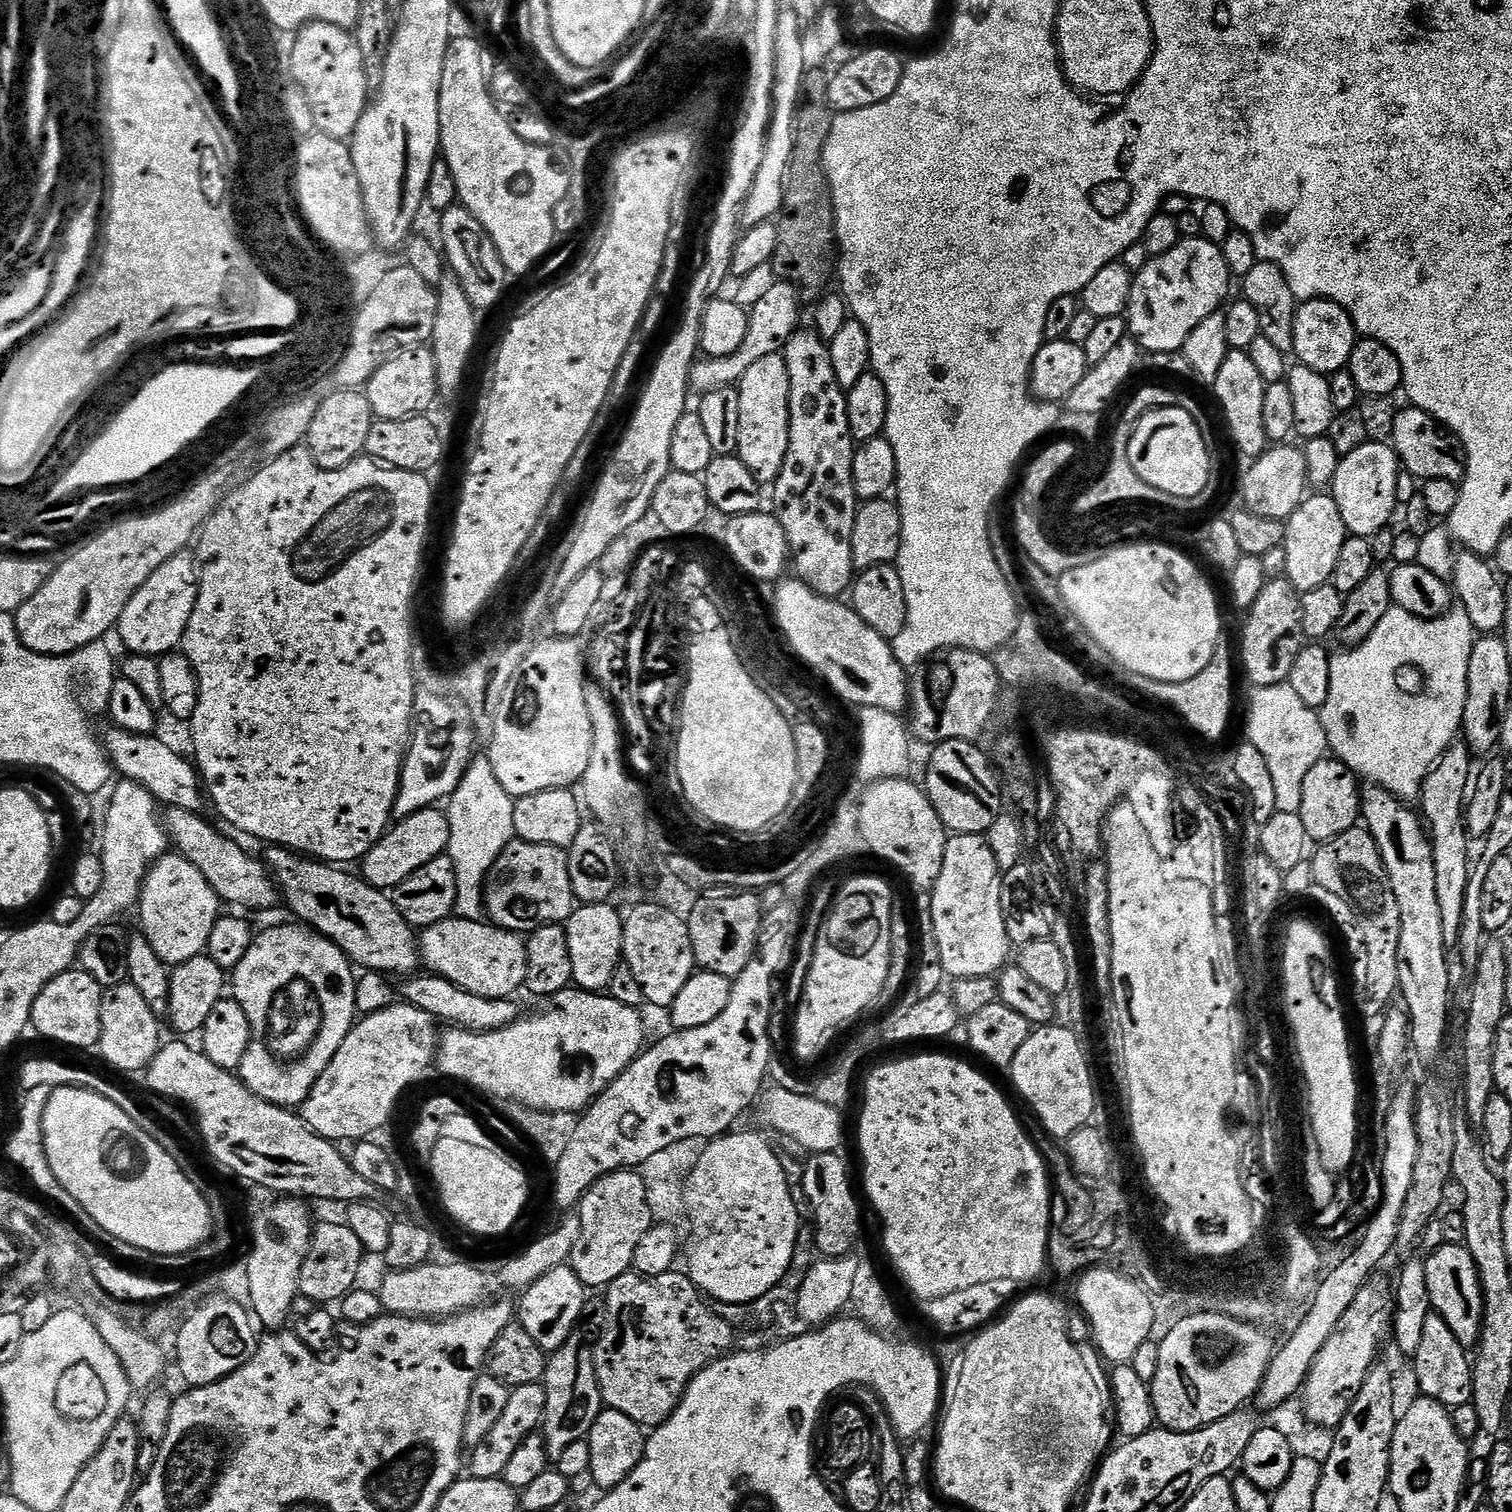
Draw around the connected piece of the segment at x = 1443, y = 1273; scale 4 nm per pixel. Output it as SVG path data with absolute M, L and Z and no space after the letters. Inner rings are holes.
M1443 1244L1436 1251L1429 1251L1424 1260L1426 1290L1431 1311L1434 1311L1454 1330L1454 1338L1469 1350L1475 1349L1483 1326L1483 1290L1474 1258L1461 1244Z

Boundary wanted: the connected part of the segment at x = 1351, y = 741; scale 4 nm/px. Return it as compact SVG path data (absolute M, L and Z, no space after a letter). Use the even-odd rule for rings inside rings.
M1398 607L1389 608L1388 612L1374 626L1374 630L1362 643L1351 650L1335 653L1330 662L1330 694L1326 694L1326 702L1318 709L1321 724L1325 728L1328 747L1331 755L1355 772L1357 777L1363 778L1369 785L1384 788L1390 794L1405 802L1412 802L1419 797L1420 787L1433 764L1440 755L1457 739L1464 723L1464 707L1466 706L1466 690L1468 689L1468 671L1470 670L1470 654L1472 645L1476 643L1478 633L1470 626L1470 617L1462 610L1449 610L1444 616L1433 620L1423 620L1414 614Z

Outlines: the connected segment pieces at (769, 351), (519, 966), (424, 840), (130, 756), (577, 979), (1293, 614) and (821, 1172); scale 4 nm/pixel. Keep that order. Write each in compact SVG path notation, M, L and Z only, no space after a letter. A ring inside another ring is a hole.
M775 282L770 290L758 302L747 309L748 325L746 326L746 338L742 346L734 350L732 354L726 354L722 358L697 359L696 365L690 370L688 387L693 393L703 394L718 388L730 388L739 385L741 378L754 366L754 362L767 356L774 356L784 351L784 344L798 331L800 320L800 300L797 285L789 282Z
M459 918L443 920L419 933L418 947L423 967L429 973L454 982L454 986L470 994L506 1000L524 988L528 949L525 937L497 928L491 922Z
M433 806L423 808L406 818L396 820L380 841L359 861L359 875L370 886L381 890L397 888L414 870L434 862L434 858L445 855L450 842L450 822L447 811Z
M115 726L102 736L105 755L113 764L113 769L127 780L138 782L157 800L157 803L168 808L190 810L202 814L206 798L196 766L180 756L172 747L158 739L157 735L134 734Z
M611 903L580 904L567 920L568 941L570 942L570 966L572 984L586 992L603 993L614 970L621 967L624 954L624 921L621 913L612 909Z
M1272 578L1265 583L1258 602L1247 609L1248 621L1244 624L1244 633L1240 636L1238 660L1244 663L1244 672L1248 675L1249 685L1255 687L1272 687L1283 684L1288 679L1294 658L1306 643L1302 630L1302 612L1300 610L1300 593L1287 578Z
M820 1150L817 1156L807 1157L808 1165L804 1168L804 1196L812 1207L812 1216L816 1219L816 1248L824 1258L847 1256L853 1251L856 1239L860 1236L860 1200L858 1188L852 1185L852 1172L848 1164L836 1150Z

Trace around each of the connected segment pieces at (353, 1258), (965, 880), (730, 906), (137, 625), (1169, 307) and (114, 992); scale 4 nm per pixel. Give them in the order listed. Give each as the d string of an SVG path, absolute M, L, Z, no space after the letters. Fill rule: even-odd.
M347 1222L338 1225L317 1223L312 1230L312 1241L304 1255L300 1271L300 1291L306 1298L313 1300L316 1306L335 1305L353 1288L357 1287L360 1267L364 1264L366 1253L362 1242L350 1230Z
M949 835L946 854L942 858L942 874L938 874L938 882L930 890L934 934L938 934L938 950L942 958L942 966L949 977L957 980L975 976L995 977L1000 969L1009 963L1010 941L1002 914L1001 875L998 862L994 862L994 850L990 850L988 841L983 835Z
M744 890L741 896L712 895L716 894L705 895L708 897L705 900L698 901L693 906L692 913L687 913L686 916L688 929L690 930L690 942L694 946L694 958L703 971L734 978L738 974L742 974L742 970L746 970L746 966L758 951L758 941L762 927L761 897L752 890Z
M183 551L162 562L162 566L146 578L134 598L126 602L126 610L122 610L120 615L118 633L129 653L159 658L183 645L186 626L190 626L190 614L194 614L194 602L200 589L197 561L188 555L187 551Z
M1181 238L1174 250L1151 257L1148 265L1134 276L1126 313L1126 328L1131 339L1145 353L1181 351L1186 338L1190 338L1190 330L1194 330L1198 322L1210 318L1210 314L1221 311L1222 305L1229 299L1228 282L1230 275L1221 245L1203 238Z
M125 982L104 989L100 1011L100 1043L98 1052L104 1055L108 1064L113 1064L121 1074L132 1070L147 1069L151 1060L162 1047L160 1023L154 1010L146 1004L142 993L132 983Z

